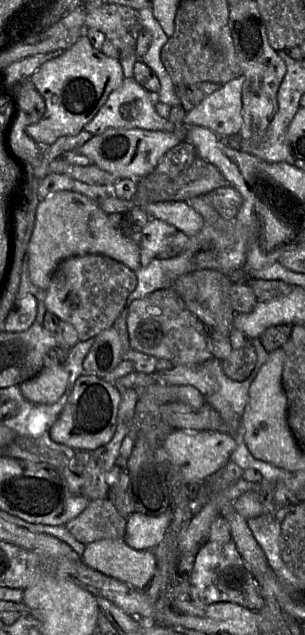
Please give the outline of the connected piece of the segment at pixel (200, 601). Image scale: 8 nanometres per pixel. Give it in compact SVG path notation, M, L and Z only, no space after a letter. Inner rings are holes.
M233 540L218 544L207 541L195 555L194 567L190 575L190 600L198 605L234 603L253 612L265 606L255 577L236 548Z

